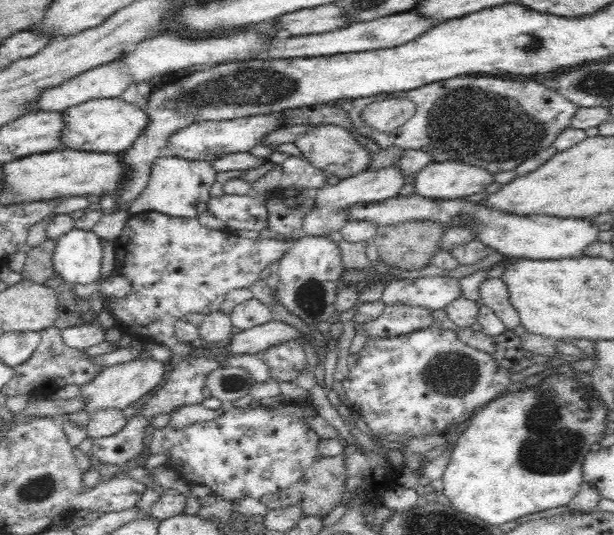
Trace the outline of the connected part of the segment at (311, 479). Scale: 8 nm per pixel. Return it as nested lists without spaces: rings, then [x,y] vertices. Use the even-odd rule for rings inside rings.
[[[343,454],[333,457],[318,455],[300,481],[278,491],[278,493],[266,493],[261,497],[260,502],[266,506],[267,510],[298,507],[304,517],[318,516],[324,519],[337,507],[341,507],[344,502],[343,493],[346,487],[346,478],[347,467]]]

